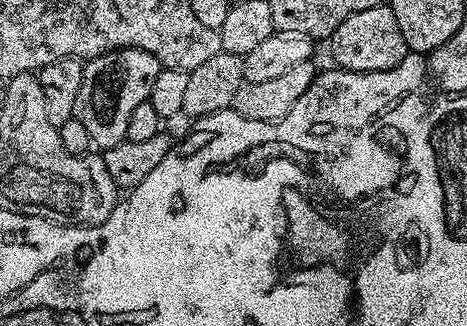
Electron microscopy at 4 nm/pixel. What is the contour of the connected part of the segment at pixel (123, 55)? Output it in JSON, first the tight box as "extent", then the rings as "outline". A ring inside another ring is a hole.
{"extent":[73,47,163,149],"outline":[[[124,47],[103,53],[84,64],[83,85],[79,85],[79,97],[75,100],[73,118],[91,133],[93,147],[104,149],[119,145],[127,133],[131,113],[139,105],[149,101],[151,85],[163,70],[161,62],[143,49]]]}

